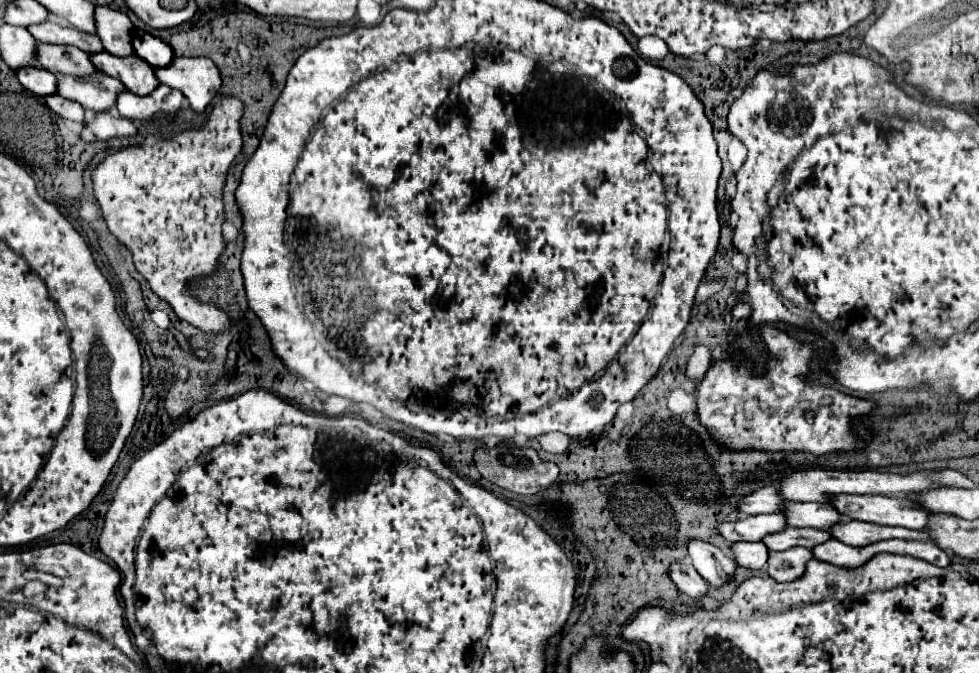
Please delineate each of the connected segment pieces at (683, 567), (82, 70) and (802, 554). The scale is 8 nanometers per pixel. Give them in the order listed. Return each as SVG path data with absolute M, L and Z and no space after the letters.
M689 561L673 563L669 573L671 573L671 579L675 581L675 585L679 587L681 593L685 593L693 599L701 599L707 595L709 585L699 577L699 573L695 571L695 567Z
M37 45L39 65L51 73L71 75L71 77L89 77L99 73L99 69L89 61L89 55L71 45Z
M795 547L781 553L771 551L767 573L779 583L795 581L797 577L801 577L801 573L805 573L805 565L811 559L813 559L813 551L805 547Z

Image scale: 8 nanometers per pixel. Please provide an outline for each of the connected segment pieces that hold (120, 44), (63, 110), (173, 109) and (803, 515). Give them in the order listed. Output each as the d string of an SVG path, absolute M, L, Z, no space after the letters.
M97 7L95 21L97 37L101 39L107 53L117 57L133 55L133 47L129 45L129 35L133 35L133 23L125 13L109 7Z
M49 95L49 97L45 97L45 103L49 105L51 111L61 115L63 119L71 119L71 121L85 125L85 109L81 105L77 105L75 101L69 101L61 95Z
M159 85L151 95L139 97L133 95L131 91L121 93L117 97L117 109L121 117L129 117L131 121L141 121L147 123L155 115L165 115L165 117L175 117L183 109L183 93L177 89L171 89L167 85Z
M785 503L785 515L791 527L831 529L845 521L831 503Z

